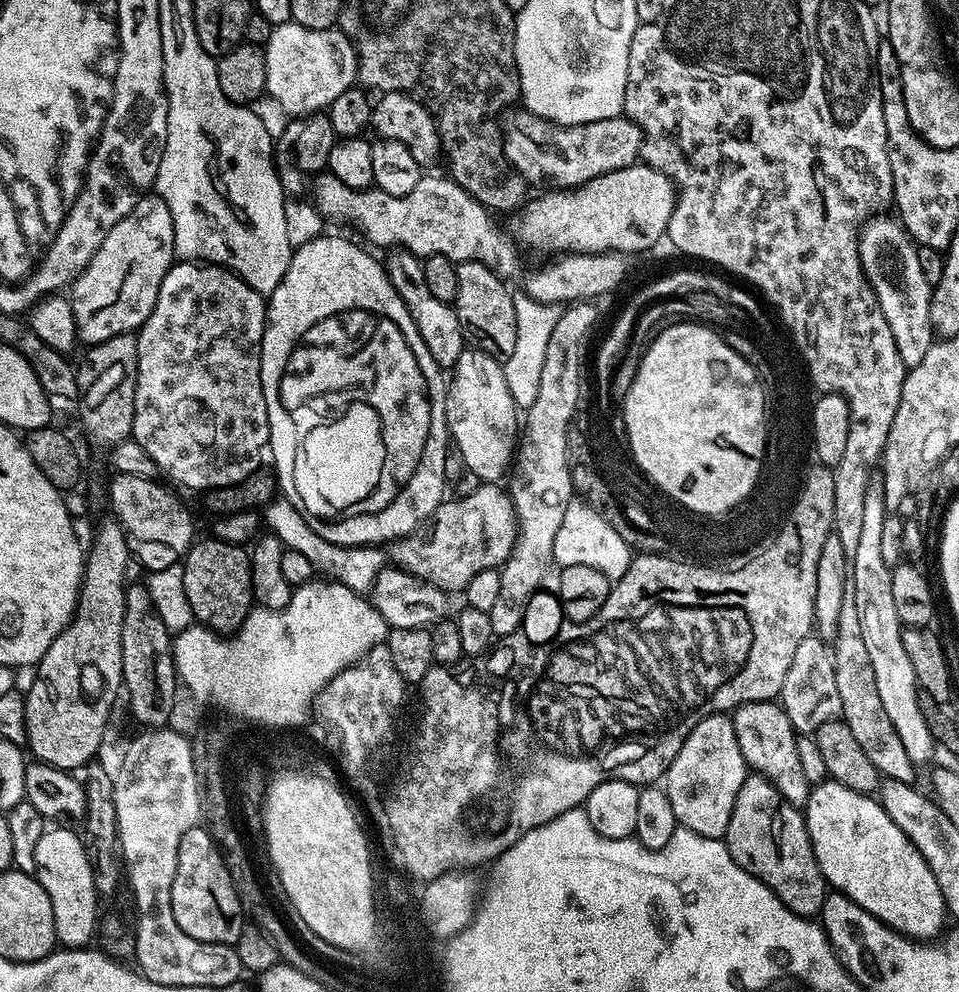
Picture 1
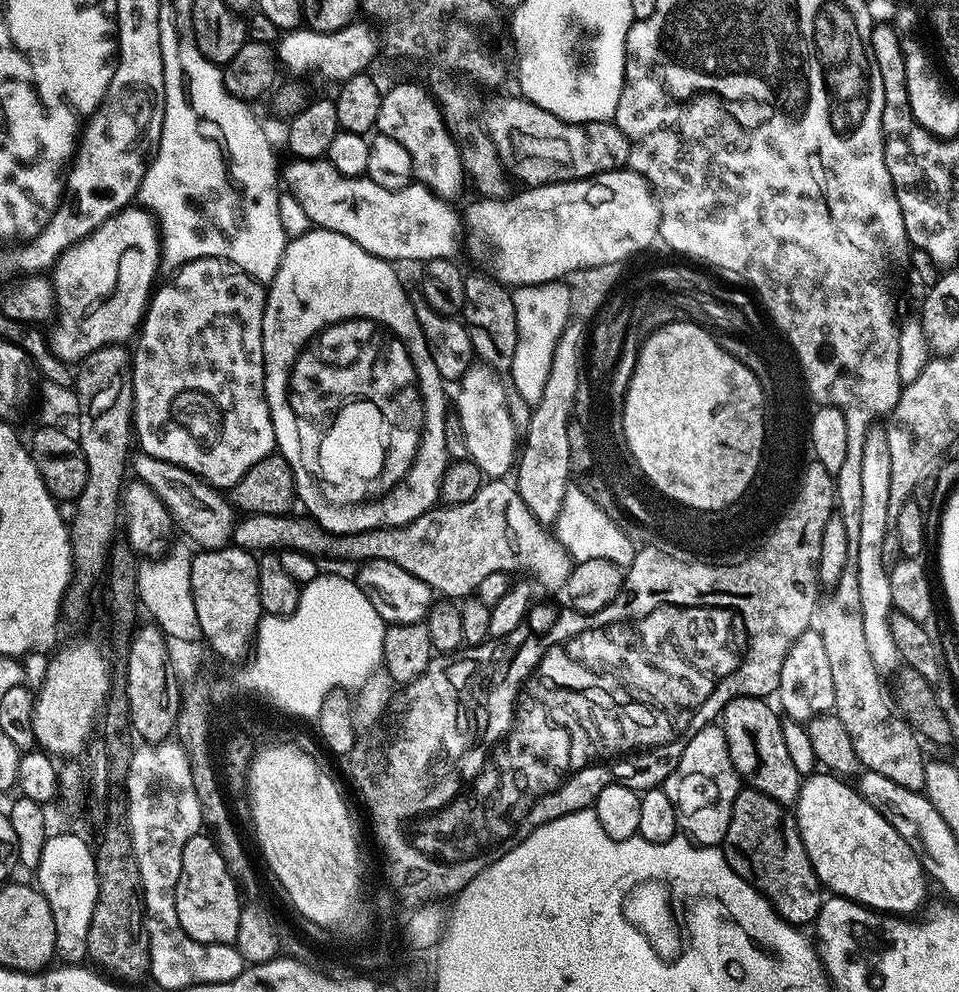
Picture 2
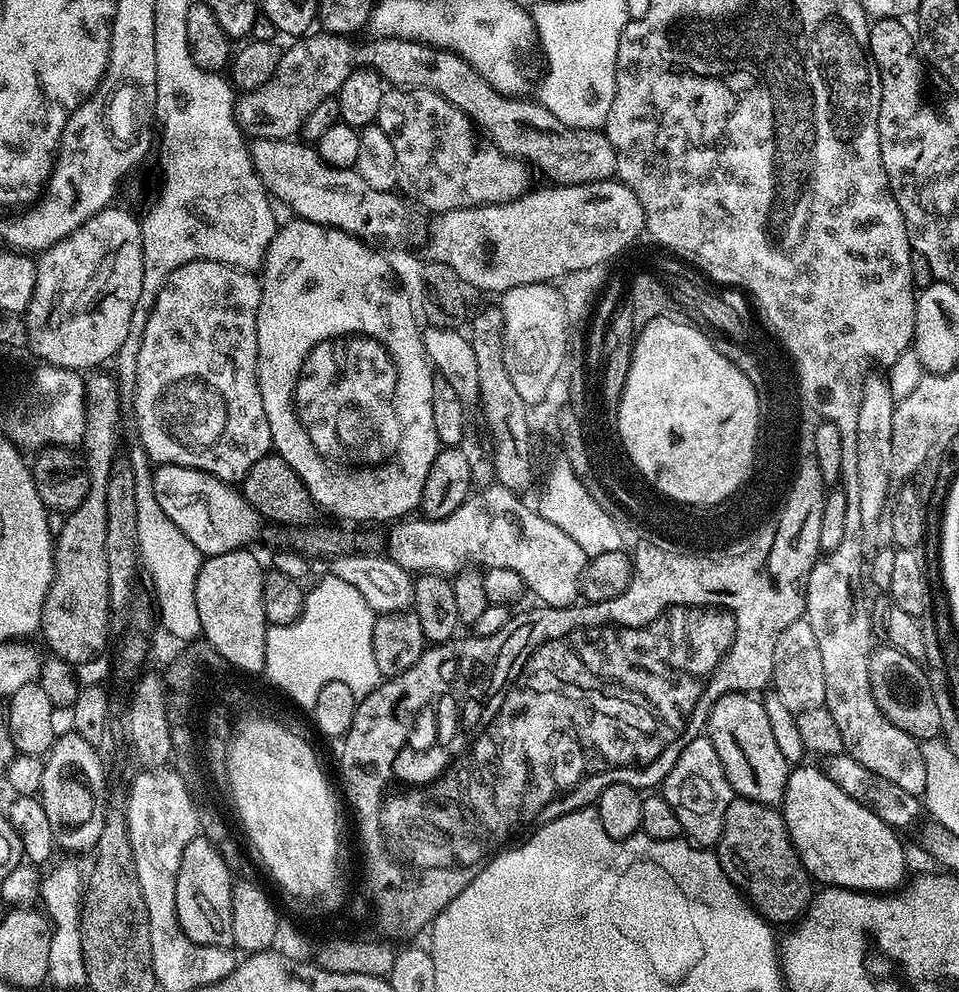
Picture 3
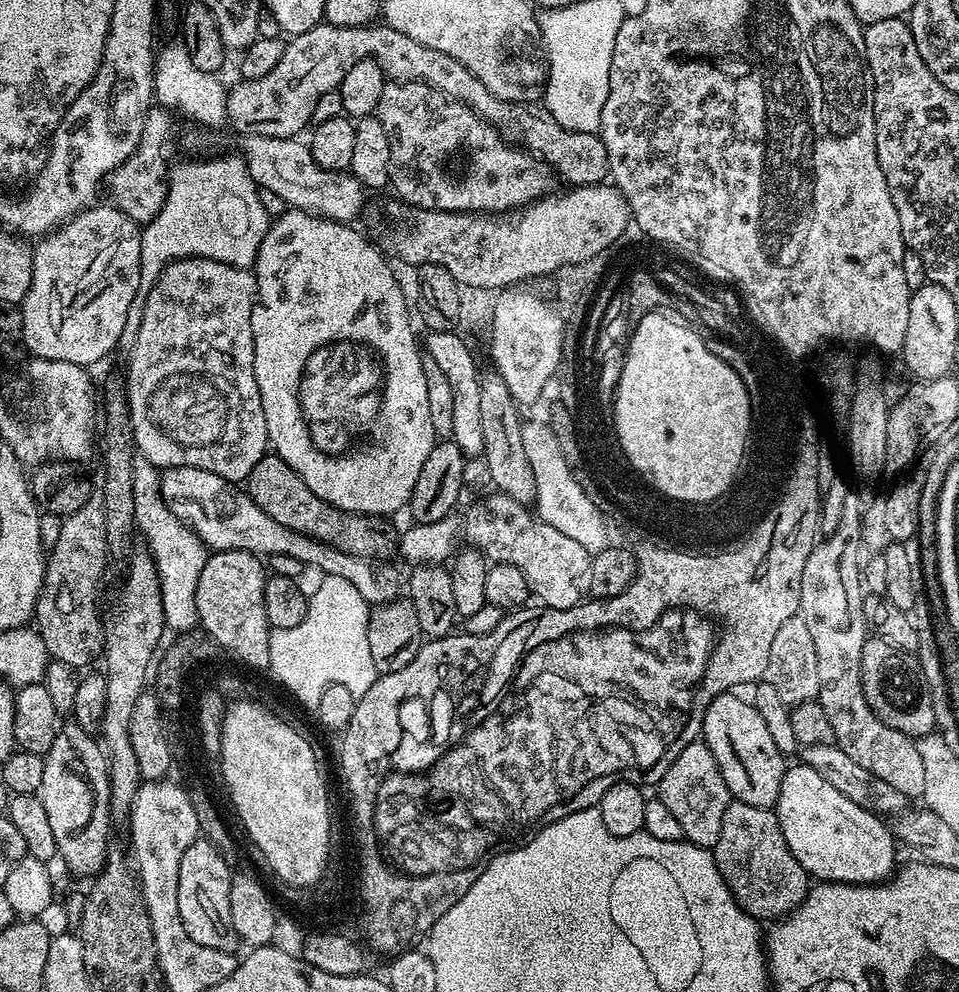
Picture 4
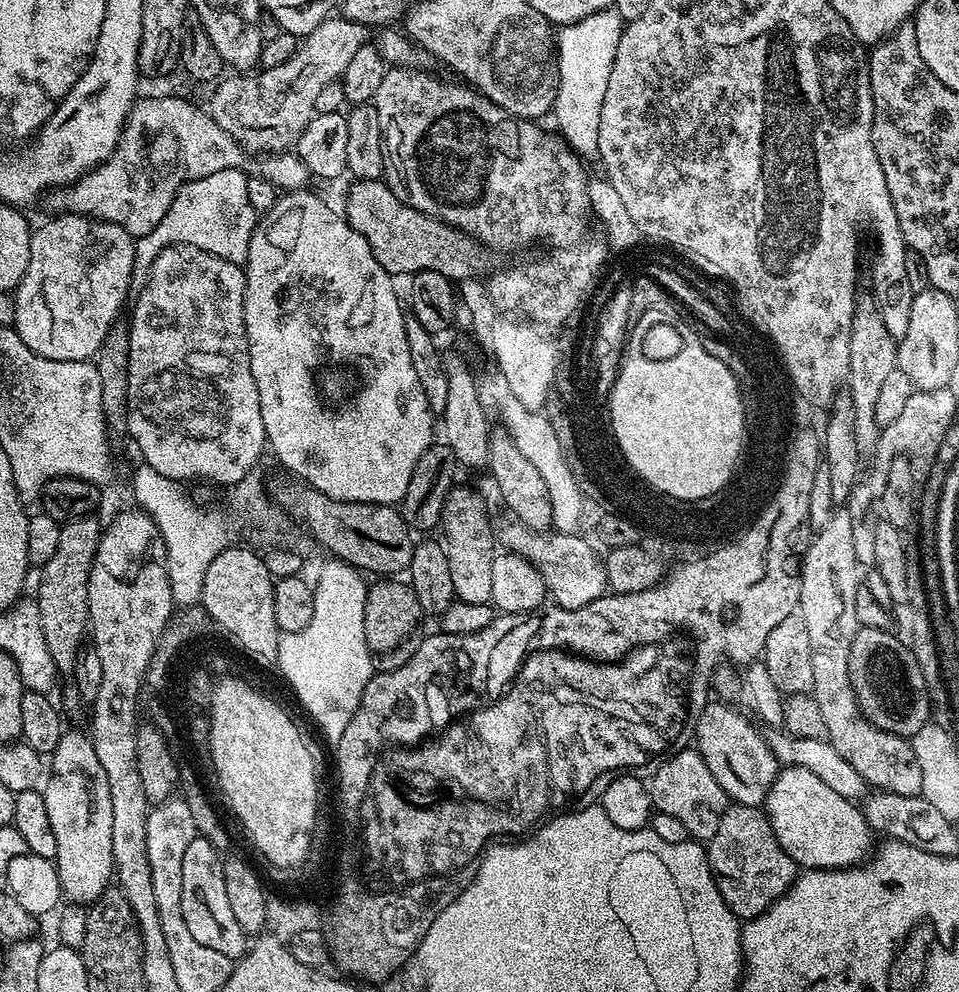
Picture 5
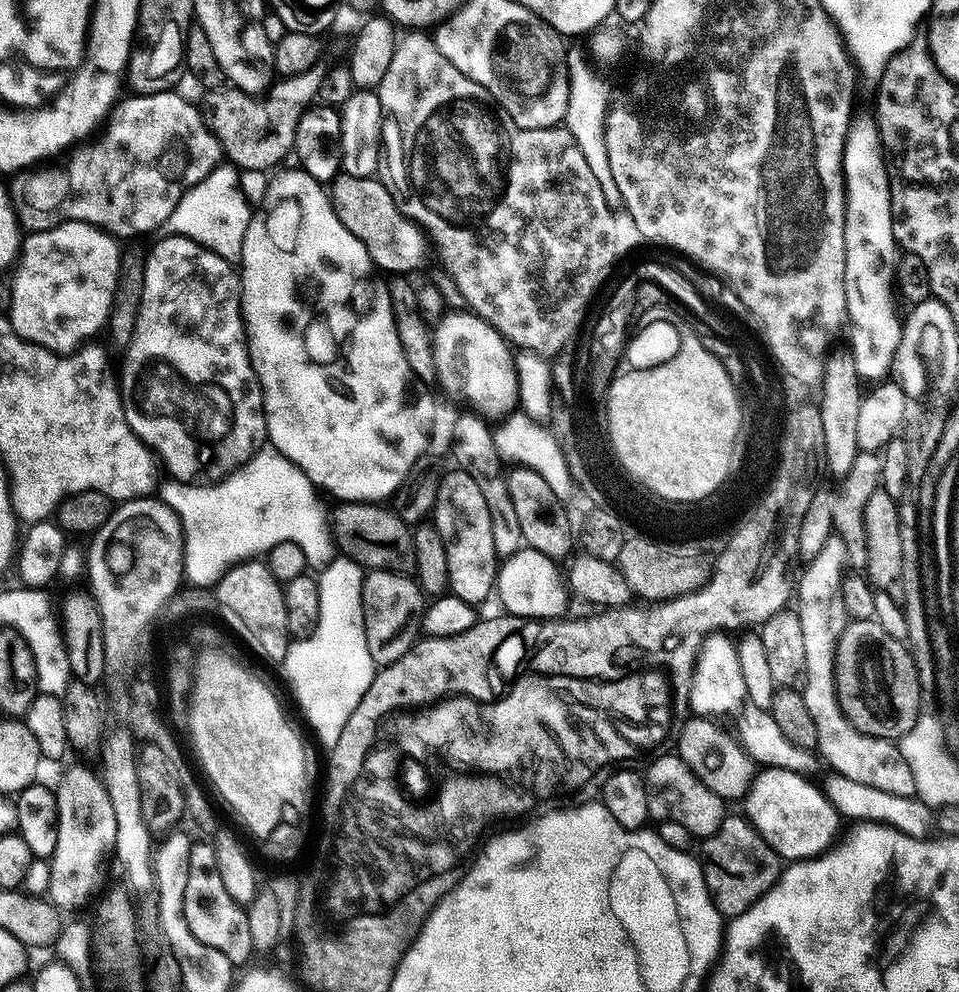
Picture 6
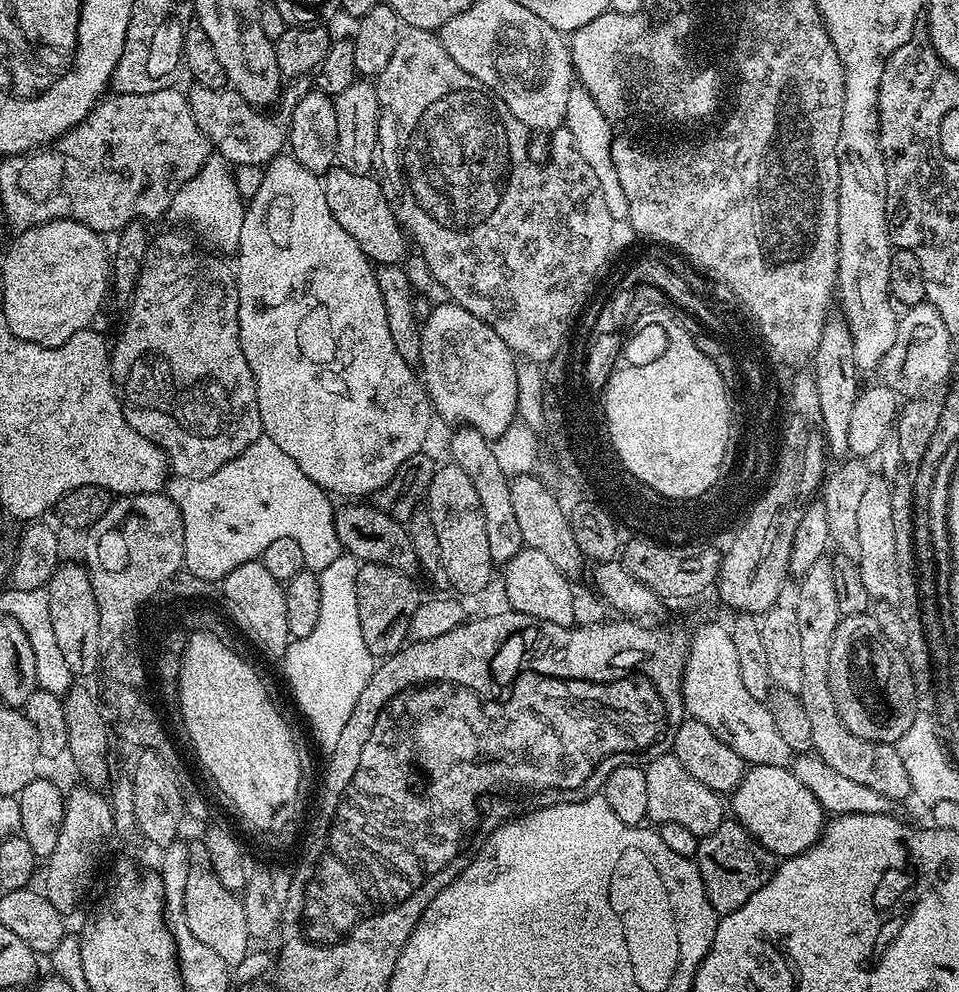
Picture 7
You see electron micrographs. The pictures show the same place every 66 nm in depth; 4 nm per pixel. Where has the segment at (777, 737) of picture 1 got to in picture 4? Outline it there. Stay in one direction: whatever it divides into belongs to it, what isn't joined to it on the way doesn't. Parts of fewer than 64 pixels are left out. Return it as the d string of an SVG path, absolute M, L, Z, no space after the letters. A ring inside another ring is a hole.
M732 690L713 695L708 709L705 707L702 712L702 742L710 754L714 754L714 762L718 762L722 782L726 782L731 799L775 809L778 790L782 790L786 758L778 750L755 703L736 695L740 694Z

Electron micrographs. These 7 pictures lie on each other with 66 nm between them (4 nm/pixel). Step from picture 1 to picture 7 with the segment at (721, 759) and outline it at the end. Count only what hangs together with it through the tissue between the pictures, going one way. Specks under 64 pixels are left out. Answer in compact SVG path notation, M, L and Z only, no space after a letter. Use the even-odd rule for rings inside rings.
M674 754L659 756L648 761L644 768L646 774L646 810L648 820L653 825L659 826L666 822L678 822L681 826L687 826L695 836L714 834L718 826L726 819L726 804L722 801L721 793L710 790L710 786L702 786L698 778L694 778L678 762Z

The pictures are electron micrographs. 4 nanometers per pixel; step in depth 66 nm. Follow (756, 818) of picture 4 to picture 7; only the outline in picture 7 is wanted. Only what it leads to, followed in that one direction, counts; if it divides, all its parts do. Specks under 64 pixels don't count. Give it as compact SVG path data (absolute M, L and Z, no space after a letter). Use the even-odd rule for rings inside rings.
M735 818L724 819L714 834L701 836L694 859L706 898L717 917L729 916L738 910L738 906L746 906L752 895L758 894L758 890L770 882L778 867L777 857L766 850L766 846L759 844Z

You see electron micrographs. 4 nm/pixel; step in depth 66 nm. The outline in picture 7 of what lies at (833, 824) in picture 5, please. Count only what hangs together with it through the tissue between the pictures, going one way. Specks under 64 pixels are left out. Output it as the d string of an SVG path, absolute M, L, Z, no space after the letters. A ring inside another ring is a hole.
M765 764L749 767L740 779L740 785L732 789L730 799L731 815L777 858L796 856L811 848L824 830L826 813L823 806L806 786L802 786L802 782L798 782L791 767Z

